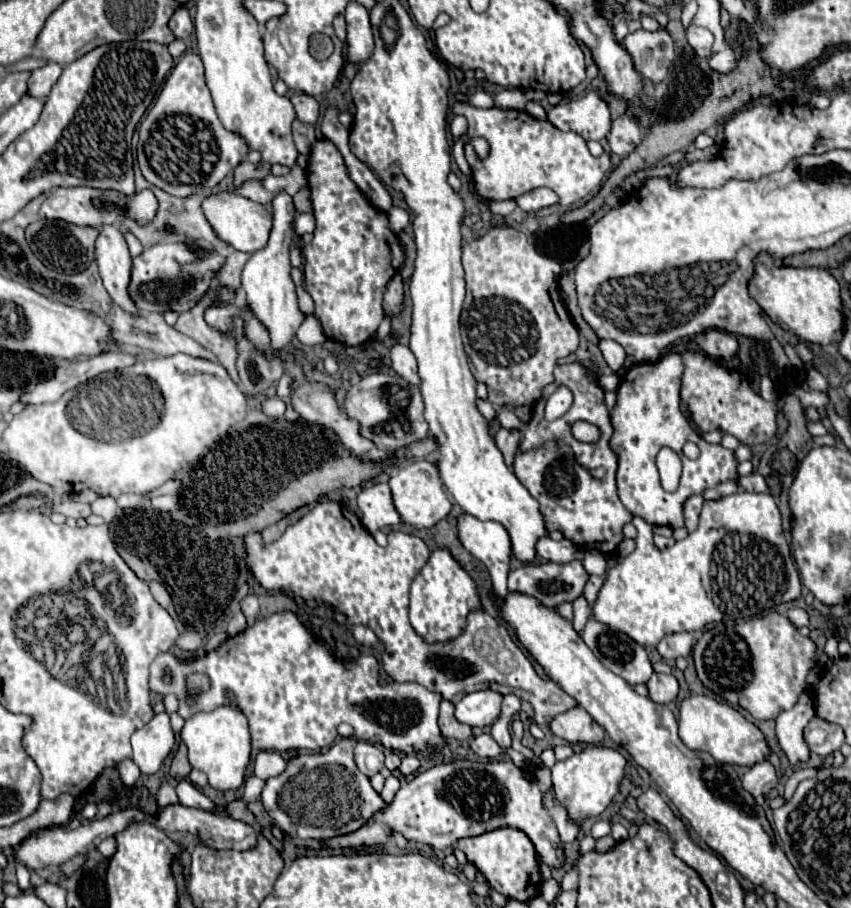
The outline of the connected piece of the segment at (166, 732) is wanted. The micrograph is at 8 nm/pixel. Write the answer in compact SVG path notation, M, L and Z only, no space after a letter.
M166 712L156 714L146 726L138 728L132 742L132 762L142 774L154 774L174 746L174 732Z

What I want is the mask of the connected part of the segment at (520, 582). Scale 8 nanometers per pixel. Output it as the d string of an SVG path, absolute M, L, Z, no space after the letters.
M580 560L570 564L538 564L538 566L520 566L508 574L508 590L532 594L540 598L546 606L558 606L562 602L574 602L582 592L588 580Z

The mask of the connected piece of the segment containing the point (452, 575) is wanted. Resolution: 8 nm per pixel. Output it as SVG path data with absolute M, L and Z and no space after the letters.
M434 550L410 586L410 624L428 642L448 642L466 626L468 612L480 608L478 590L448 550Z

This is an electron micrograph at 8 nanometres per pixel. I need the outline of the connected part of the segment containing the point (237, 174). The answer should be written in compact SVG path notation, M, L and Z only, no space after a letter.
M244 160L244 162L240 162L238 168L234 170L234 184L240 186L240 184L246 182L246 180L262 180L266 174L270 174L270 170L268 170L266 164L262 164L260 168L256 168L256 166L250 164L248 160Z

